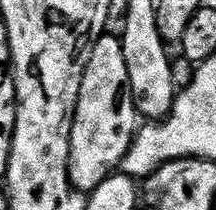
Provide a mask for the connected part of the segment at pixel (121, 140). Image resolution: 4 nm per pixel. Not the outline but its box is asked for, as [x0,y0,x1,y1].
[68,33,138,193]

